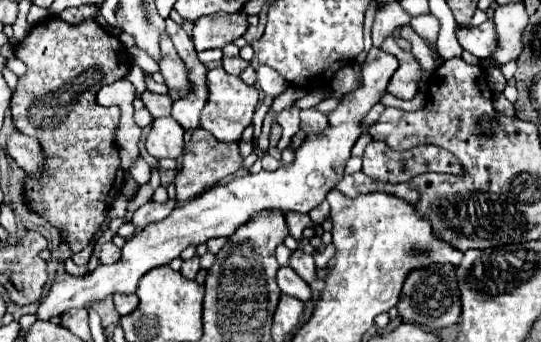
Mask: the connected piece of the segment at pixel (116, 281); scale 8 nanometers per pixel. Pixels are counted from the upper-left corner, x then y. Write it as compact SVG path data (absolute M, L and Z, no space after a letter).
M373 47L367 55L363 71L363 85L345 95L343 103L329 113L329 129L317 137L307 137L303 145L295 151L295 161L291 165L283 165L277 171L261 171L257 175L245 175L229 181L227 185L219 185L201 193L199 197L187 201L185 205L173 209L169 217L163 221L147 225L147 229L137 231L127 243L123 245L123 255L117 263L111 265L97 265L91 273L75 277L65 271L65 263L57 261L57 273L53 285L49 287L47 295L41 299L37 309L37 319L51 321L53 317L63 317L63 313L71 309L87 309L95 303L107 299L107 295L123 293L131 295L137 291L139 279L151 271L153 267L167 265L171 259L179 257L187 245L199 245L213 237L229 237L237 227L247 223L255 213L263 209L281 209L287 211L305 211L309 213L317 207L331 187L343 179L343 169L347 159L351 157L351 147L361 137L361 121L367 111L379 103L379 97L385 93L391 75L397 71L397 57L385 53L383 49Z

